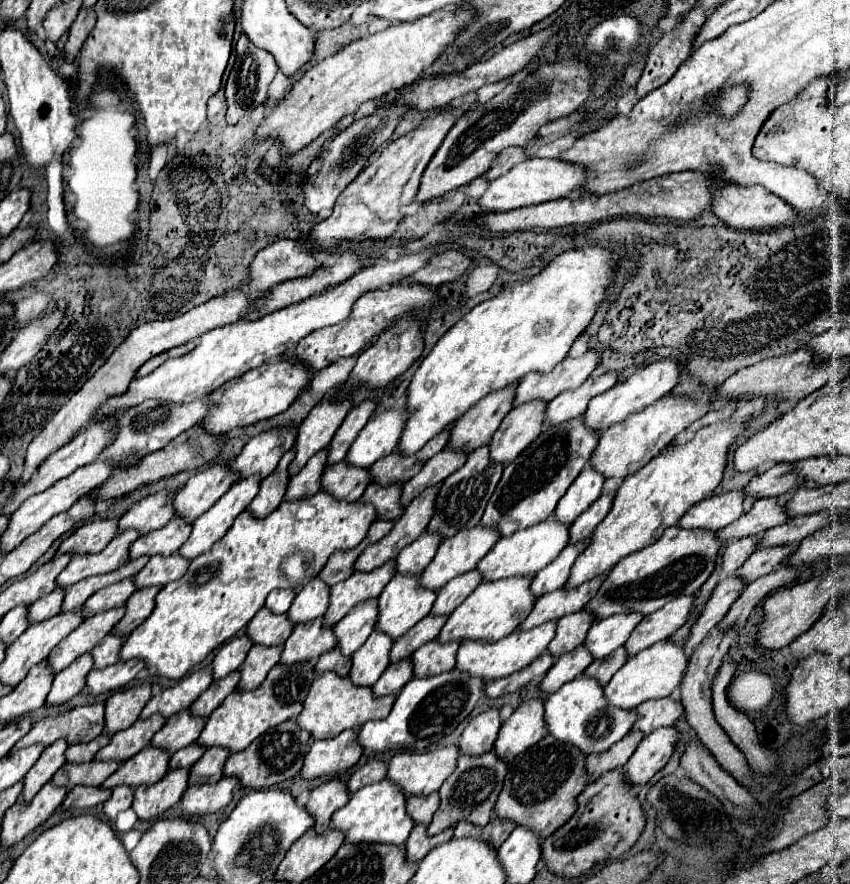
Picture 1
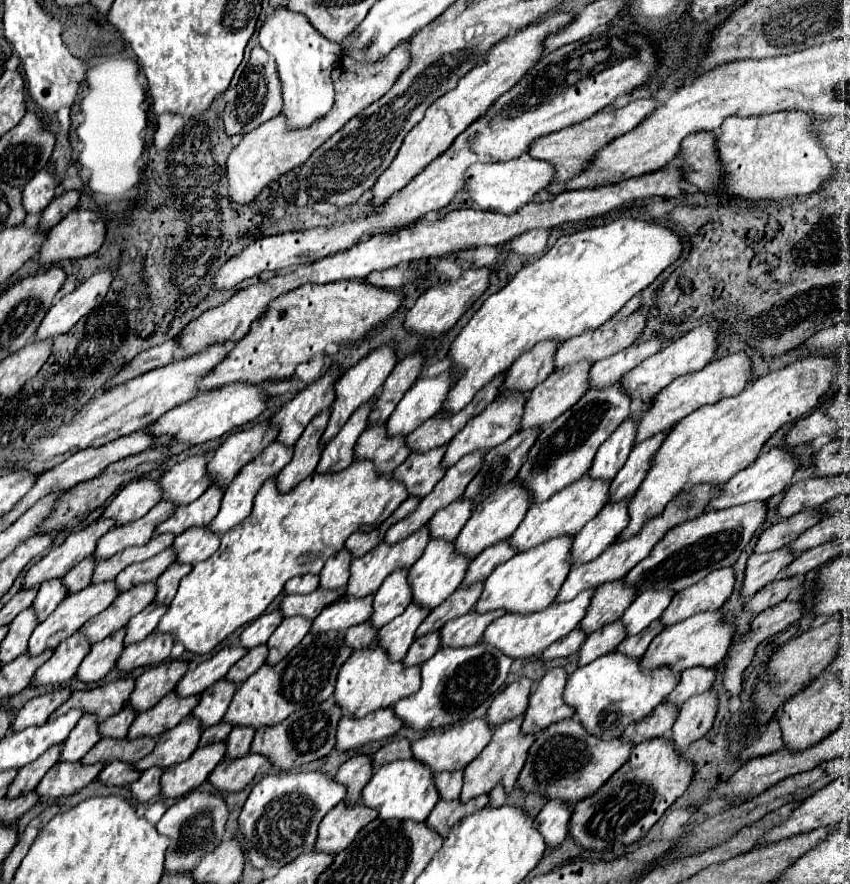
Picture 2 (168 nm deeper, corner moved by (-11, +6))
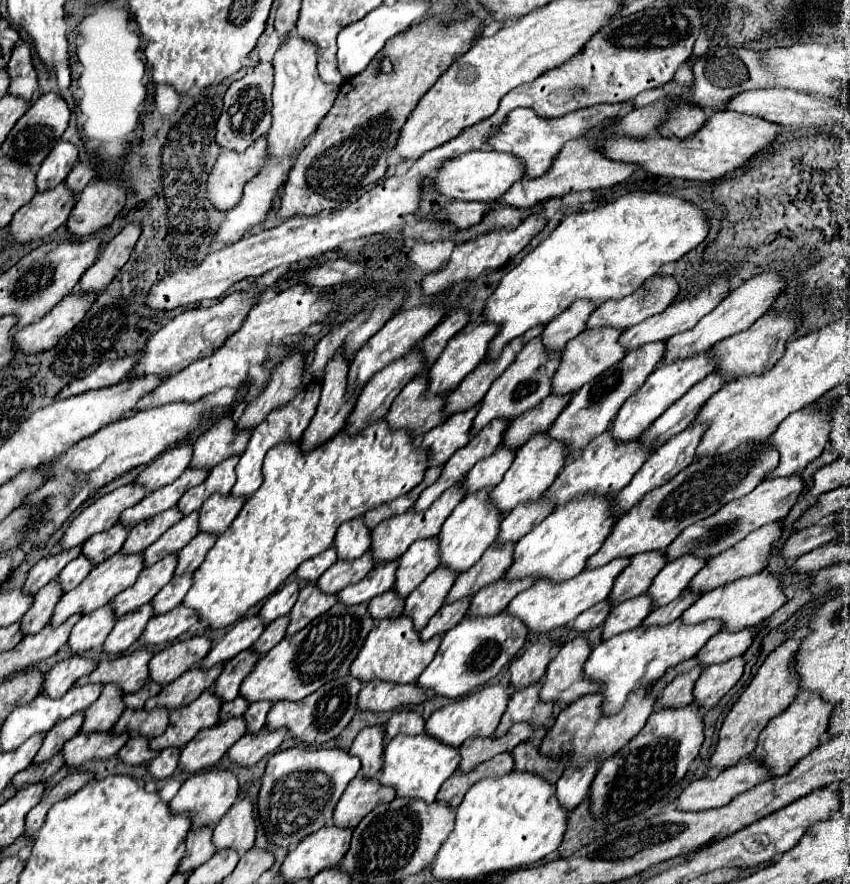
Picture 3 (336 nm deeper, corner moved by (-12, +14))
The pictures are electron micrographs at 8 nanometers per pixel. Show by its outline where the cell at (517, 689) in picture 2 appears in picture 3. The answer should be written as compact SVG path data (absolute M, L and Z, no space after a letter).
M540 635L534 645L530 645L518 659L512 661L510 685L514 689L522 689L522 687L528 687L528 685L540 681L550 663L552 647L554 647L552 639L548 635Z

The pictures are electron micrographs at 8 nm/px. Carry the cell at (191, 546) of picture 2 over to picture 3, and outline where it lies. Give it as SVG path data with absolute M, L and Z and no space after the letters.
M214 493L204 501L200 509L200 531L208 531L216 535L224 533L240 513L242 505L244 505L244 497L234 497L232 493L228 495Z

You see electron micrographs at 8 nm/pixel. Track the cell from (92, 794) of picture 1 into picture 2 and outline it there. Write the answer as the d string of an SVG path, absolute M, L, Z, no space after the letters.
M111 761L107 763L101 773L97 775L97 781L101 781L103 785L129 785L133 781L137 781L141 777L141 773L137 769L133 769L129 763L123 761Z

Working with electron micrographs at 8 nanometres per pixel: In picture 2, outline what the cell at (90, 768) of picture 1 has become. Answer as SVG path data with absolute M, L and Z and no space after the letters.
M139 737L135 741L129 739L101 739L83 759L85 765L95 763L111 763L111 761L125 761L129 765L135 765L141 757L151 753L155 747L155 739L151 737Z

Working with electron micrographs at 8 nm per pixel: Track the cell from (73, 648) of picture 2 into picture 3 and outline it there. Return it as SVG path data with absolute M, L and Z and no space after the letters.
M104 605L88 615L84 615L72 629L70 639L68 639L68 647L72 649L72 653L84 653L92 647L100 647L108 633L112 631L116 623L116 617L112 617L112 605Z

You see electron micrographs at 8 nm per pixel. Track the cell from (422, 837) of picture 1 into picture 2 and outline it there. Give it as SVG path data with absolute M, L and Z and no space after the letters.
M479 795L467 803L459 803L459 801L439 801L433 811L429 813L425 825L429 829L433 829L435 833L439 833L441 837L447 837L449 829L459 823L463 817L469 817L471 813L483 809L487 805L489 797L487 795Z

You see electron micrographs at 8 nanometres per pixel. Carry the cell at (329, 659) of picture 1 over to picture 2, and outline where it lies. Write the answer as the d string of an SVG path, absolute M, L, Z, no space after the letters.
M369 621L347 629L345 641L351 649L373 649L377 645L377 631L369 625Z

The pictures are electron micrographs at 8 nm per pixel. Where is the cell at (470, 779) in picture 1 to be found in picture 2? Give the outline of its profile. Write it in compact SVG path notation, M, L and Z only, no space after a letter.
M523 715L499 725L493 731L489 745L465 767L465 771L463 771L463 791L459 795L459 801L469 801L471 797L489 793L495 785L499 785L499 781L503 781L503 785L507 785L507 789L515 787L517 775L519 775L519 771L521 771L521 767L527 759L527 751L529 751L531 743L535 741L533 735L521 735L521 721L523 721Z

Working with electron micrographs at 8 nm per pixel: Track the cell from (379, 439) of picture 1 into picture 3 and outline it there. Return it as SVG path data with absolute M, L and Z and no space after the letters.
M488 321L456 333L438 361L430 367L428 393L446 393L456 389L456 385L480 363L484 361L484 353L488 351L488 341L496 335L496 325L488 325Z

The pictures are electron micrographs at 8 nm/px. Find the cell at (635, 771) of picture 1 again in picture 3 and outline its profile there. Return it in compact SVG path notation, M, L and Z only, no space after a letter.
M740 655L732 657L732 661L724 661L720 665L710 665L708 669L704 669L694 687L694 703L698 703L702 711L712 709L738 683L744 673L744 665L746 659L744 655Z

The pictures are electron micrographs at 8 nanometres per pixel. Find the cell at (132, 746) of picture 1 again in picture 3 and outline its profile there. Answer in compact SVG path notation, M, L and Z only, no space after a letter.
M226 663L214 665L210 669L200 669L200 667L192 667L188 669L184 675L180 675L176 681L172 681L168 687L164 687L158 695L150 697L146 701L144 709L154 709L154 707L166 707L166 709L178 709L182 705L192 703L192 699L200 697L202 689L210 689L214 685L214 681L218 679L218 675L222 673Z

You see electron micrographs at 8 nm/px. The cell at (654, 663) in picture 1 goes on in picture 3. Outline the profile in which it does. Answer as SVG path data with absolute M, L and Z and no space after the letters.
M760 571L756 575L740 577L728 585L722 585L718 589L702 593L700 599L688 609L688 613L682 615L682 621L684 623L686 621L700 623L700 621L708 621L708 619L722 619L724 629L736 631L736 629L744 629L744 627L750 627L750 625L756 625L756 623L768 619L786 601L788 601L788 597L784 595L784 587L780 583L780 577L770 571Z

